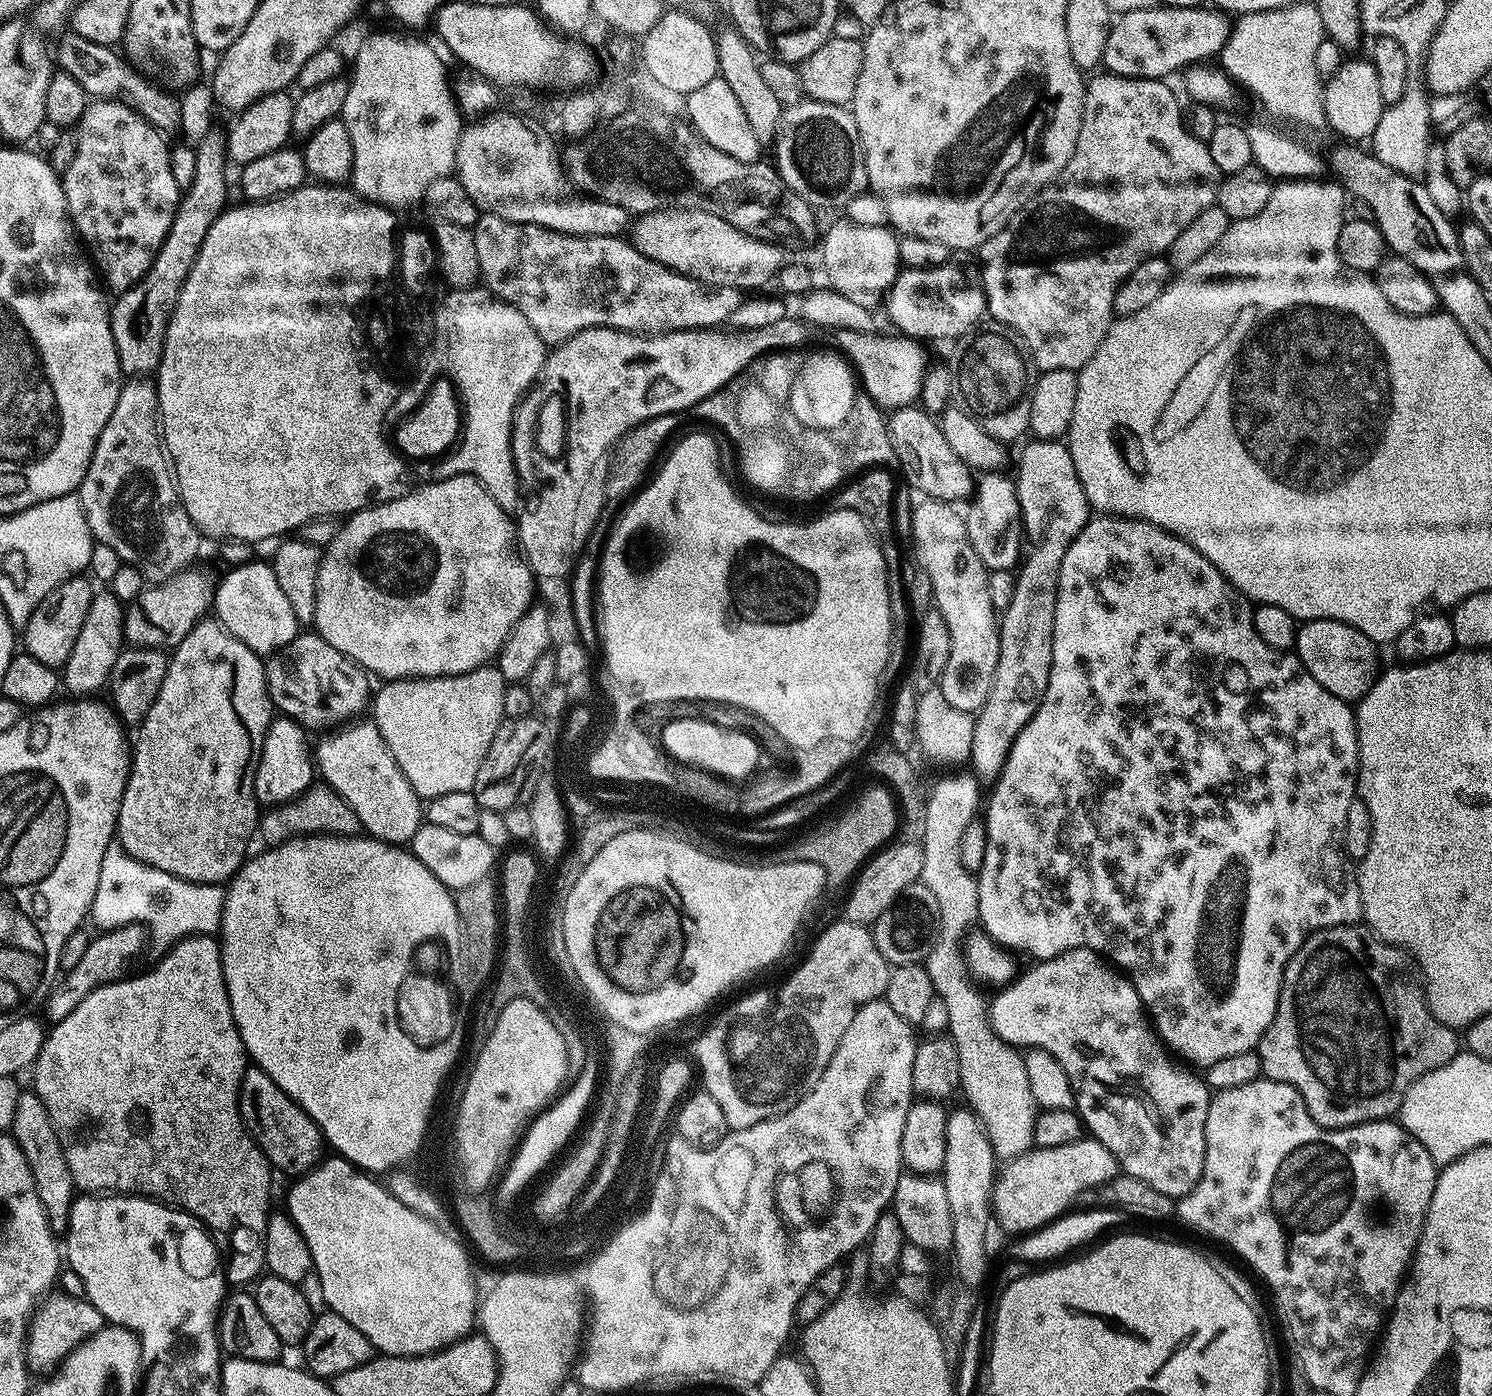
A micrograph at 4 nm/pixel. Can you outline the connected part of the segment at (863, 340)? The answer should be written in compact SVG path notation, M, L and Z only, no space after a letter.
M842 330L838 333L839 351L848 357L848 363L858 373L858 379L864 389L868 392L868 397L879 404L881 409L895 410L897 408L907 408L915 405L920 399L920 391L924 385L924 375L930 367L930 359L923 352L921 345L917 341L899 334L892 336L876 336L875 331L859 332L858 330Z

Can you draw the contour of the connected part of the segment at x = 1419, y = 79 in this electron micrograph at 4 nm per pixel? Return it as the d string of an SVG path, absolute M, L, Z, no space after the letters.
M1409 60L1402 98L1385 107L1370 141L1370 150L1380 162L1412 179L1421 179L1426 168L1427 150L1432 138L1430 137L1430 102L1432 100L1426 83L1425 68L1412 68L1412 60Z

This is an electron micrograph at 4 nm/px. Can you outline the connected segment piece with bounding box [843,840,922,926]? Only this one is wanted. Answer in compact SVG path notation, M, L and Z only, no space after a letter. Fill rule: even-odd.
M904 840L901 844L889 843L871 857L860 869L851 885L852 893L844 904L843 915L850 922L871 926L906 890L906 886L917 883L922 874L922 843Z

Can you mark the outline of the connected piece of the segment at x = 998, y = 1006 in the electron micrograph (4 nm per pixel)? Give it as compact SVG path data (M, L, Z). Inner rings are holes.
M1075 948L1066 950L1049 960L1033 963L1031 966L1033 968L1029 972L1021 971L1016 979L1003 985L997 991L1000 993L996 997L991 997L988 1005L988 1017L992 1023L992 1032L998 1034L998 1038L1002 1038L1002 1042L1011 1044L1017 1050L1029 1048L1046 1050L1060 1063L1062 1070L1066 1070L1066 1078L1070 1078L1070 1086L1076 1095L1074 1108L1080 1113L1080 1119L1083 1120L1085 1129L1090 1133L1091 1139L1102 1142L1102 1146L1106 1146L1106 1150L1110 1150L1110 1154L1114 1154L1119 1171L1123 1175L1142 1178L1142 1182L1146 1182L1146 1186L1154 1186L1154 1190L1162 1190L1162 1194L1173 1198L1179 1198L1185 1196L1187 1192L1192 1192L1198 1178L1202 1178L1202 1166L1206 1158L1206 1114L1210 1099L1208 1085L1191 1067L1181 1066L1173 1059L1155 1027L1150 1023L1150 1017L1144 1010L1144 1003L1140 1001L1136 987L1123 971L1117 970L1097 952L1091 952L1088 948Z

